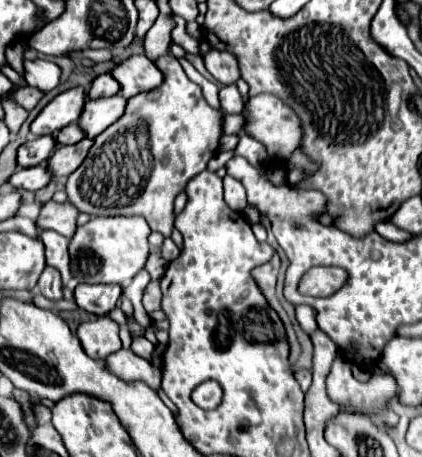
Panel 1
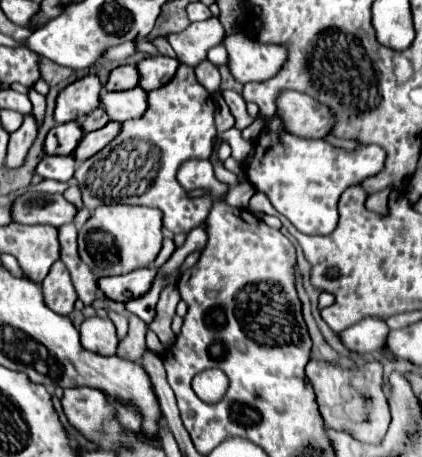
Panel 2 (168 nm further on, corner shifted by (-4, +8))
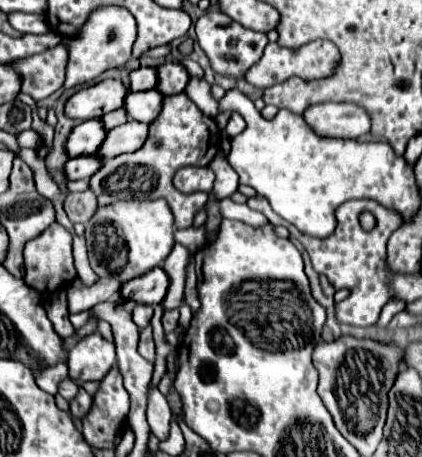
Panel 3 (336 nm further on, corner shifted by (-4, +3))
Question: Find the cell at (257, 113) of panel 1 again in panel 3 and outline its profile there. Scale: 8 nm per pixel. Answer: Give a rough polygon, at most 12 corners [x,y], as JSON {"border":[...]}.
{"border":[[322,103],[304,119],[322,137],[370,133],[360,105]]}

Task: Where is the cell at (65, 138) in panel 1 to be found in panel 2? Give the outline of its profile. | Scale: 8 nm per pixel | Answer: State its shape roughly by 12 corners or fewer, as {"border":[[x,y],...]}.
{"border":[[94,108],[82,122],[84,132],[106,126],[108,114],[104,108]]}

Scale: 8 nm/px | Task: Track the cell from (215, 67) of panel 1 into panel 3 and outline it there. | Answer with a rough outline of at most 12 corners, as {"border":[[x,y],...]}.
{"border":[[326,39],[298,51],[268,43],[246,81],[266,89],[298,75],[326,79],[338,49]]}

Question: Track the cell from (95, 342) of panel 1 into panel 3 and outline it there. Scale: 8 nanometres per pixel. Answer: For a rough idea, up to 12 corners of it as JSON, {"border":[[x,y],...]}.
{"border":[[92,333],[68,351],[68,375],[102,381],[114,343]]}

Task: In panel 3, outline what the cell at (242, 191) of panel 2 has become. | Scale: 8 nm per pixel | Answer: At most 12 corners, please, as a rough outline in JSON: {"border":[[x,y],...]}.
{"border":[[186,93],[164,97],[142,149],[90,177],[98,205],[166,199],[192,227],[208,193],[180,193],[220,131]]}

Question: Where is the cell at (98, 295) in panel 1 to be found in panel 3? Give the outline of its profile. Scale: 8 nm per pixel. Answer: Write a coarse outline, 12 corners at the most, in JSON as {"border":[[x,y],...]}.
{"border":[[158,267],[122,285],[120,295],[158,305],[170,279]]}

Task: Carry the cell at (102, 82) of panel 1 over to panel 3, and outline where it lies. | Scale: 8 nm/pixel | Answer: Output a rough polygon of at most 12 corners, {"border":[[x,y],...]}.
{"border":[[154,67],[130,73],[130,91],[150,91],[158,85]]}

